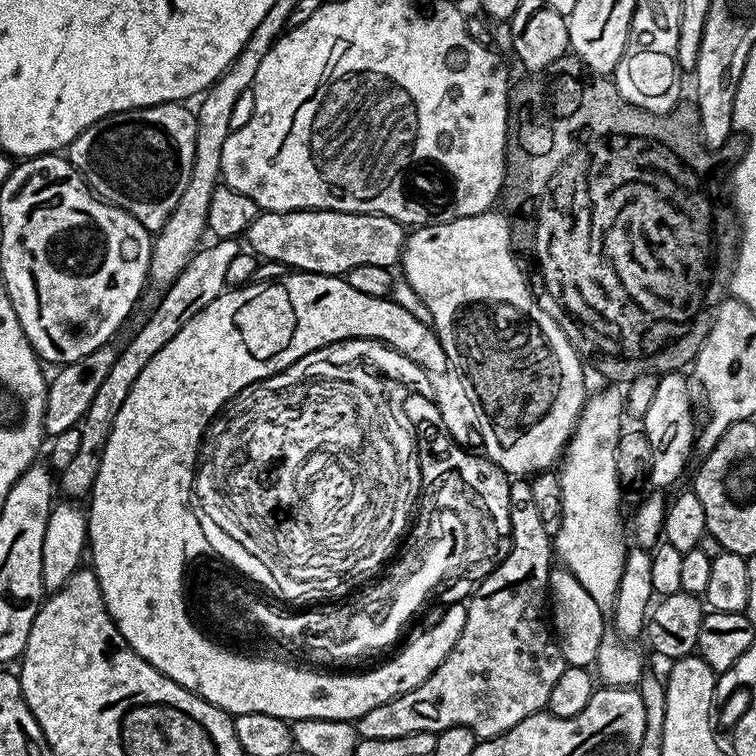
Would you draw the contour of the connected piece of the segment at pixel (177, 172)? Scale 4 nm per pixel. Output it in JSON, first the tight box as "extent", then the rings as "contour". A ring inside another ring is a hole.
{"extent":[66,103,196,234],"contour":[[[183,103],[155,104],[149,108],[132,108],[129,112],[115,112],[94,122],[74,142],[68,145],[66,155],[70,163],[80,171],[89,189],[101,200],[131,214],[149,234],[160,231],[168,216],[178,206],[186,182],[190,182],[190,170],[194,162],[194,134],[196,113]]]}

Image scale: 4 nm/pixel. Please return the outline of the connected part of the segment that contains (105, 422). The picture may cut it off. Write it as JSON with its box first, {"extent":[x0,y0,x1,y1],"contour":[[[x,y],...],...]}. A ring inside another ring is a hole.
{"extent":[58,239,242,497],"contour":[[[239,239],[216,240],[211,243],[197,247],[186,262],[182,274],[178,274],[175,282],[159,297],[160,301],[157,302],[156,309],[145,318],[144,325],[125,342],[124,349],[121,347],[117,351],[114,366],[110,366],[110,371],[94,394],[94,402],[90,402],[90,410],[86,410],[83,420],[78,425],[82,434],[78,454],[70,461],[70,466],[59,469],[58,488],[68,495],[65,497],[87,497],[91,493],[94,482],[98,478],[98,466],[102,462],[104,447],[110,438],[110,430],[114,426],[114,418],[118,418],[118,410],[122,410],[122,402],[126,402],[126,394],[130,394],[134,382],[138,382],[138,374],[146,370],[150,358],[154,358],[154,354],[158,354],[158,350],[162,350],[162,346],[166,346],[166,342],[170,342],[170,338],[174,338],[174,334],[178,334],[178,330],[182,330],[182,326],[186,326],[186,322],[190,322],[194,314],[210,306],[210,302],[214,302],[214,298],[218,298],[221,292],[225,291],[226,270],[230,262],[238,258],[242,244]]]}

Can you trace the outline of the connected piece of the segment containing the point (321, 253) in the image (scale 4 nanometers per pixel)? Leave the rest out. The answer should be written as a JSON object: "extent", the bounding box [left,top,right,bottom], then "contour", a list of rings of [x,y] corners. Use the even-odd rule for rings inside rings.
{"extent":[246,212,406,276],"contour":[[[266,212],[249,226],[246,233],[246,244],[257,257],[270,260],[273,265],[285,264],[290,270],[317,272],[323,276],[344,276],[354,266],[382,266],[395,269],[404,255],[406,239],[405,225],[399,224],[394,218],[371,216],[361,212]]]}

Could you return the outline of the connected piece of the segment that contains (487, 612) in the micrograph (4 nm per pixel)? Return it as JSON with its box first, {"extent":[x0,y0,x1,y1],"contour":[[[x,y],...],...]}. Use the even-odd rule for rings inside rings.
{"extent":[354,479,566,739],"contour":[[[527,479],[512,480],[510,514],[512,548],[508,557],[501,564],[495,565],[477,583],[480,585],[477,586],[476,593],[474,588],[467,597],[466,626],[462,626],[462,635],[458,637],[458,642],[454,642],[454,650],[446,654],[446,658],[436,667],[434,674],[430,674],[430,678],[422,682],[422,686],[414,686],[414,690],[390,702],[382,702],[382,706],[374,706],[374,710],[366,710],[366,714],[359,716],[354,722],[359,739],[403,738],[406,734],[441,732],[450,726],[466,726],[478,738],[491,738],[501,736],[506,730],[518,726],[522,718],[530,718],[530,714],[547,709],[550,694],[566,665],[546,615],[548,576],[554,567],[554,544],[550,539],[549,529],[538,514],[534,490]]]}

